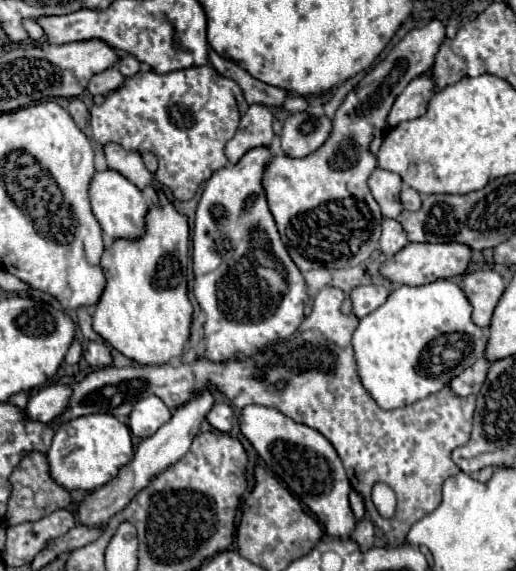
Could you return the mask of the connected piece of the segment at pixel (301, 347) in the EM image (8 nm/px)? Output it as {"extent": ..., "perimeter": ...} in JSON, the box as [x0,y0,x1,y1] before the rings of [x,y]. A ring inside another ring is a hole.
{"extent":[51,286,475,546],"perimeter":[[[333,286],[323,288],[315,296],[313,312],[305,316],[295,334],[269,344],[251,358],[233,358],[227,362],[195,360],[177,366],[99,368],[75,384],[69,406],[51,426],[97,412],[127,422],[129,410],[141,398],[157,396],[167,408],[175,410],[187,404],[195,392],[217,388],[237,408],[249,404],[269,406],[295,422],[319,430],[337,450],[353,490],[359,492],[365,502],[367,516],[387,536],[389,546],[403,546],[409,528],[441,504],[443,482],[449,476],[459,474],[459,468],[451,460],[451,452],[471,438],[475,396],[461,398],[445,386],[413,406],[399,410],[379,408],[357,376],[351,336],[359,326],[359,318],[341,312],[343,300],[343,290]],[[277,382],[285,382],[283,390],[275,388]],[[375,482],[385,482],[395,490],[397,510],[393,518],[383,518],[375,510],[371,502],[371,488]]]}

